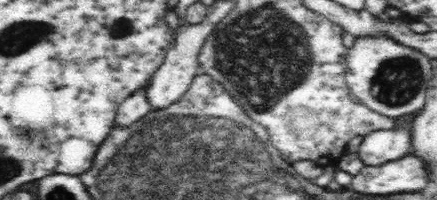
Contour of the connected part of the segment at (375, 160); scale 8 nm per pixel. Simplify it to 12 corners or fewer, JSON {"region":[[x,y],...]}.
{"region":[[411,128],[371,132],[358,156],[367,166],[413,151]]}

